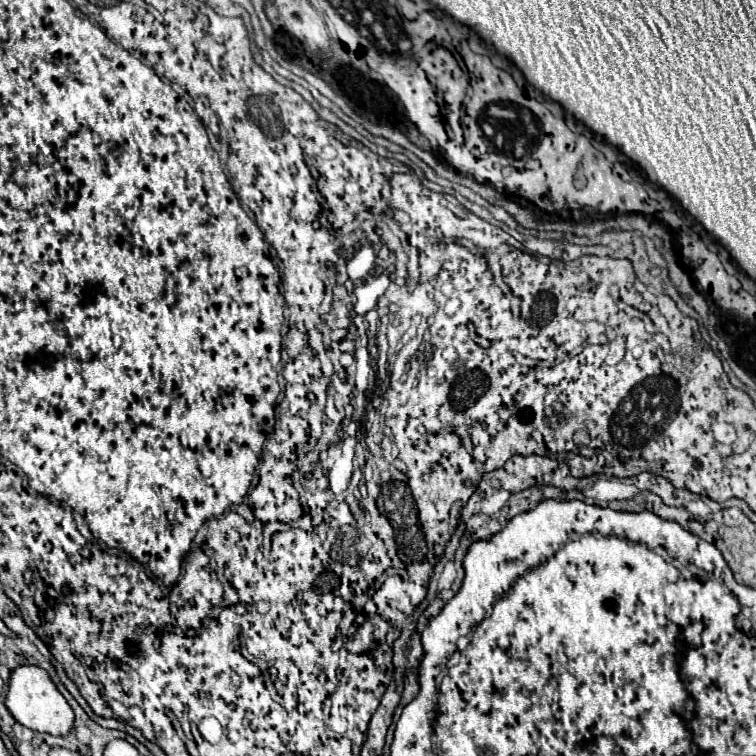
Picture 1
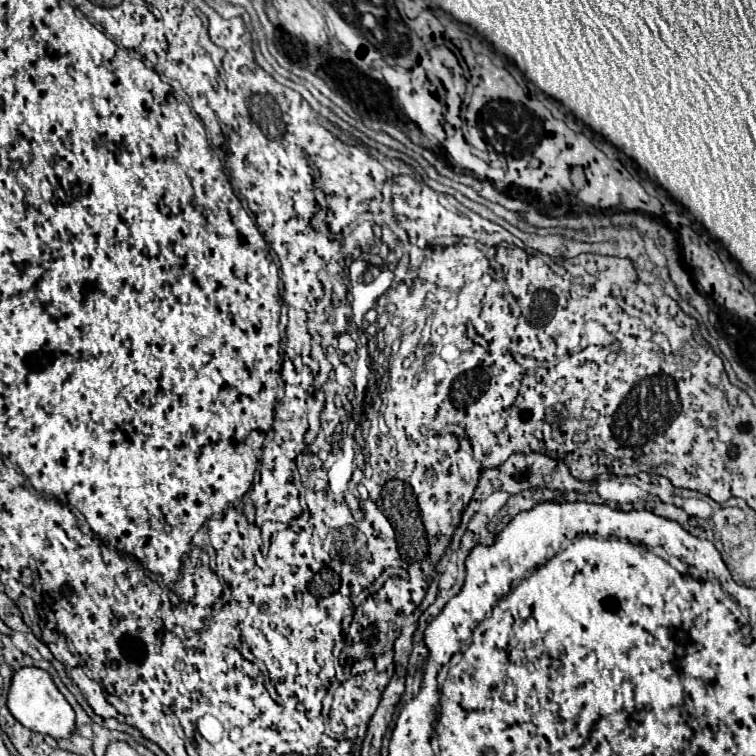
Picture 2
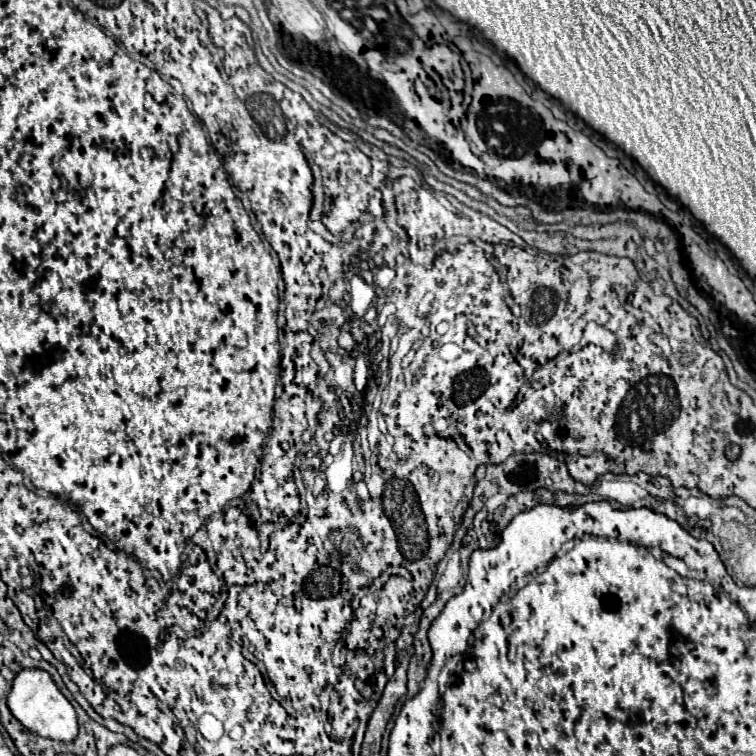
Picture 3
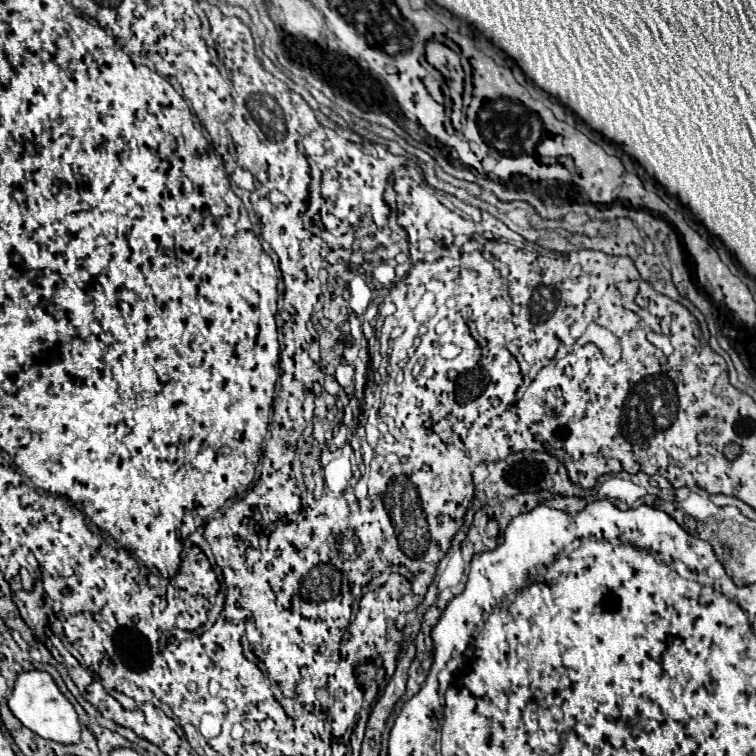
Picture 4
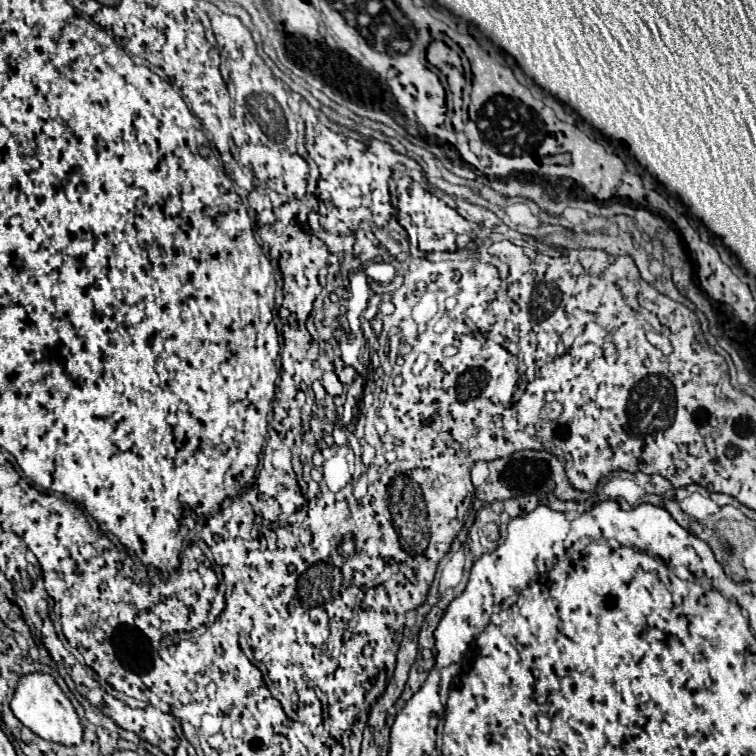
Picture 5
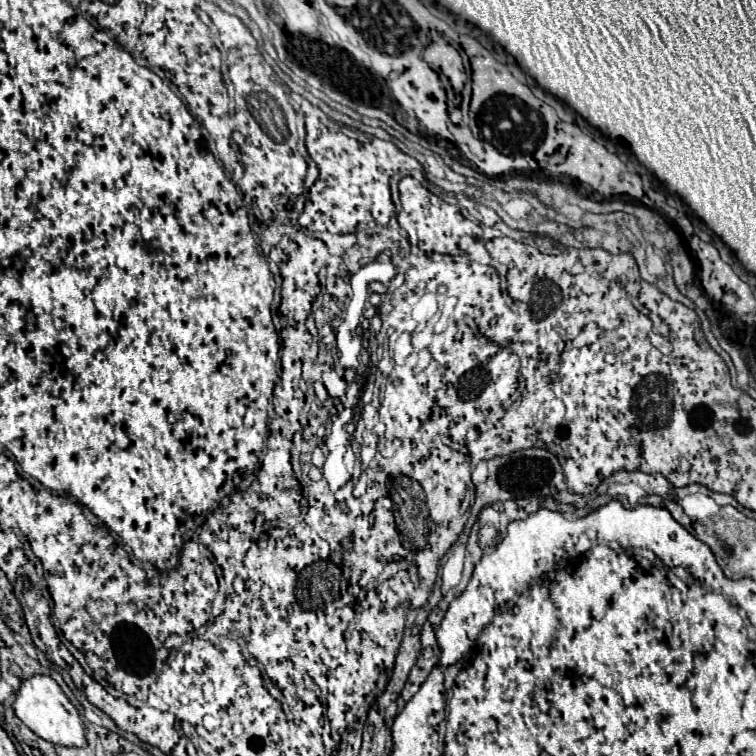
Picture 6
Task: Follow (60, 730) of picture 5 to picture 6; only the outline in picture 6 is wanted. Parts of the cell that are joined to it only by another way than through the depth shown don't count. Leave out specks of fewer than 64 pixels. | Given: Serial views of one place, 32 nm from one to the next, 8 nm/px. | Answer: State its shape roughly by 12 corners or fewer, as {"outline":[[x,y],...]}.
{"outline":[[50,676],[24,680],[14,712],[52,744],[86,746],[76,706]]}

